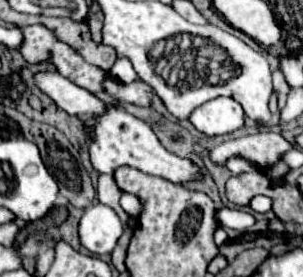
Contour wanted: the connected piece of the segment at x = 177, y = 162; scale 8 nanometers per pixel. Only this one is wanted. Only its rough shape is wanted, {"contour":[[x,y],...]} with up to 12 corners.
{"contour":[[57,72],[35,84],[65,112],[95,124],[95,170],[119,166],[175,184],[203,178],[145,122],[109,108]]}

